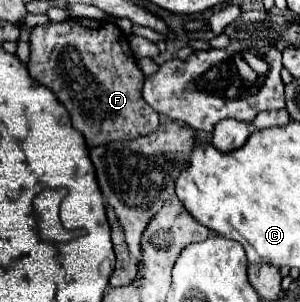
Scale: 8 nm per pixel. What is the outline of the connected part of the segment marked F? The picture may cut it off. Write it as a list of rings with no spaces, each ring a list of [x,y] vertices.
[[[67,18],[63,22],[47,22],[31,30],[31,60],[27,64],[29,74],[49,90],[53,90],[59,102],[71,114],[73,128],[79,130],[87,146],[101,146],[113,140],[133,140],[147,136],[157,130],[159,114],[145,104],[141,96],[143,72],[137,66],[137,60],[129,48],[127,34],[119,30],[113,22],[107,20],[87,20],[87,18]]]

